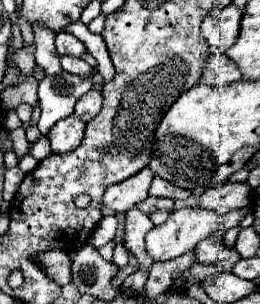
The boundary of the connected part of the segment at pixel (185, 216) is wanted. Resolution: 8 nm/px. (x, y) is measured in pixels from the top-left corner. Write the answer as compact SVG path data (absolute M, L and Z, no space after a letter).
M196 206L172 210L170 218L146 234L146 250L156 262L172 260L192 250L202 238L218 230L220 216Z

